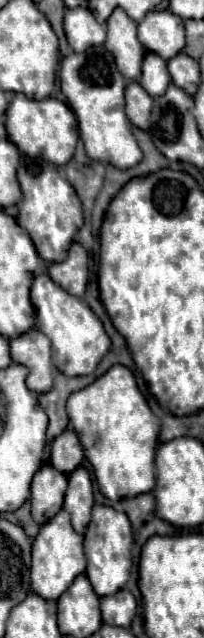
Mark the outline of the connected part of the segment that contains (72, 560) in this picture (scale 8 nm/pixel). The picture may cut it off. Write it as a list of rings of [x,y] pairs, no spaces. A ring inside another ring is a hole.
[[[62,509],[52,521],[42,525],[38,537],[32,545],[32,567],[30,581],[34,593],[46,597],[48,601],[58,601],[58,597],[72,585],[72,581],[86,571],[86,557],[82,549],[82,535],[74,533],[70,525],[70,515]]]

